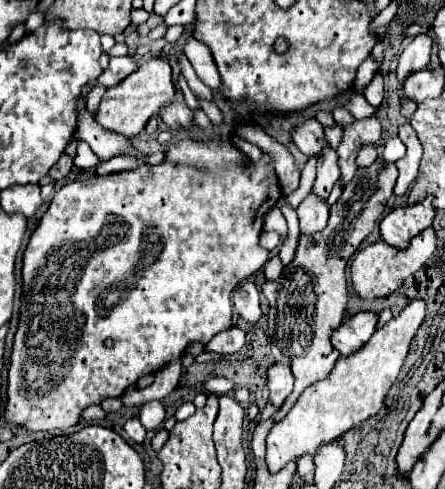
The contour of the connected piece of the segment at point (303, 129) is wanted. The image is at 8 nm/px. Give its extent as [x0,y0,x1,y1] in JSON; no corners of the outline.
[292,117,328,155]

